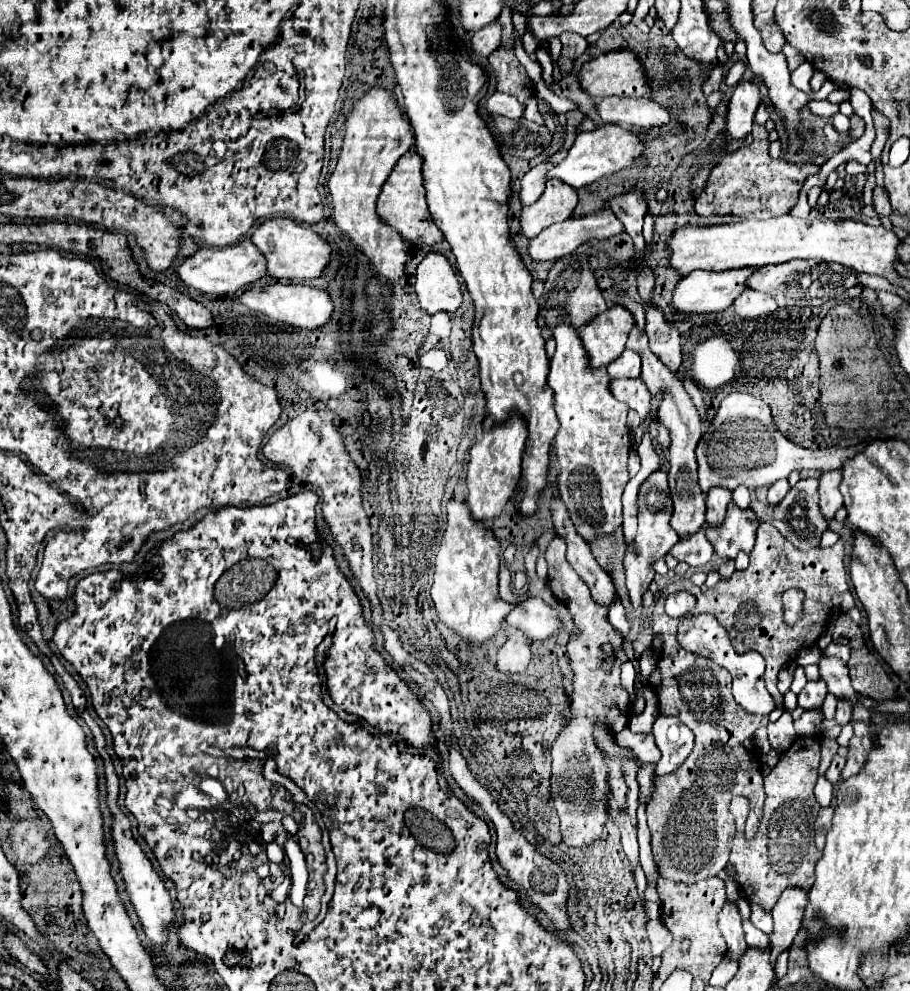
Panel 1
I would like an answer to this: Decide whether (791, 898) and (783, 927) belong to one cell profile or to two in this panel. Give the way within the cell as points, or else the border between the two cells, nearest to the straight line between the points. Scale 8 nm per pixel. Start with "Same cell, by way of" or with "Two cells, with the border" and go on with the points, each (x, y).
Same cell, by way of (788, 913)

